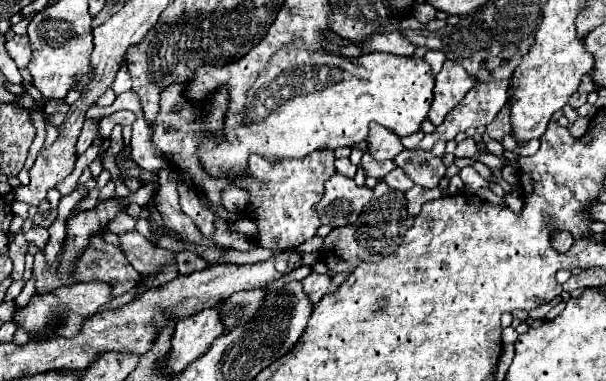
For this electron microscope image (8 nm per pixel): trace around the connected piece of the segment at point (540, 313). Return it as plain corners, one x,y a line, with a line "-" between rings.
561,296
556,297
554,300
552,300
549,303
543,304
529,312
529,316
533,319
544,319
547,315
547,313
556,306
558,303
562,301

